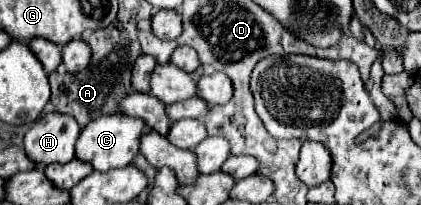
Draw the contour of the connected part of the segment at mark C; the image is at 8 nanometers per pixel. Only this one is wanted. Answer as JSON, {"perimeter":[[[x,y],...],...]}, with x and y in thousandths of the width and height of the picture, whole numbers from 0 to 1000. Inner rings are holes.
{"perimeter":[[[271,551],[271,561],[247,561],[233,571],[228,590],[209,600],[185,688],[181,688],[181,776],[214,795],[228,834],[261,834],[261,824],[285,824],[299,815],[318,785],[318,766],[333,737],[333,659],[342,649],[342,590]]]}

